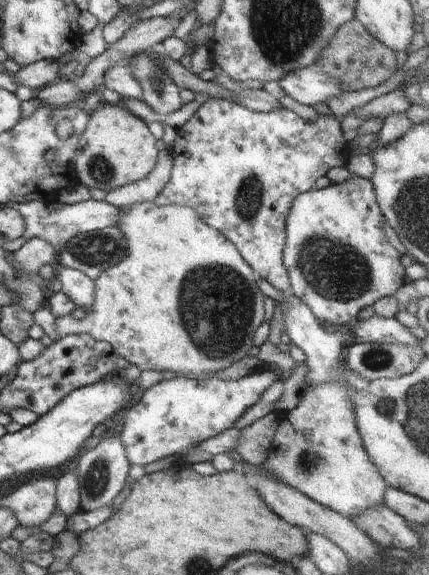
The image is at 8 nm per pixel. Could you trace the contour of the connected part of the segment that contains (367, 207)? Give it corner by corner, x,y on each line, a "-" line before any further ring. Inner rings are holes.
355,175
342,183
331,183
329,186
321,189
315,187
307,192
297,195
296,199
293,200
289,214
286,218
286,241
285,246
283,247
283,264
288,272
291,292
297,296
303,304
307,305
307,308
311,310
313,316
321,323
330,322
335,325
348,325
351,321
354,321
355,318
357,318
363,308
373,306
377,300
385,296
393,296
401,286
407,283
405,267
401,264
402,255
390,244
382,229
384,220
385,218
381,212
381,208
379,208
379,204
377,204
377,198
372,182
366,178

